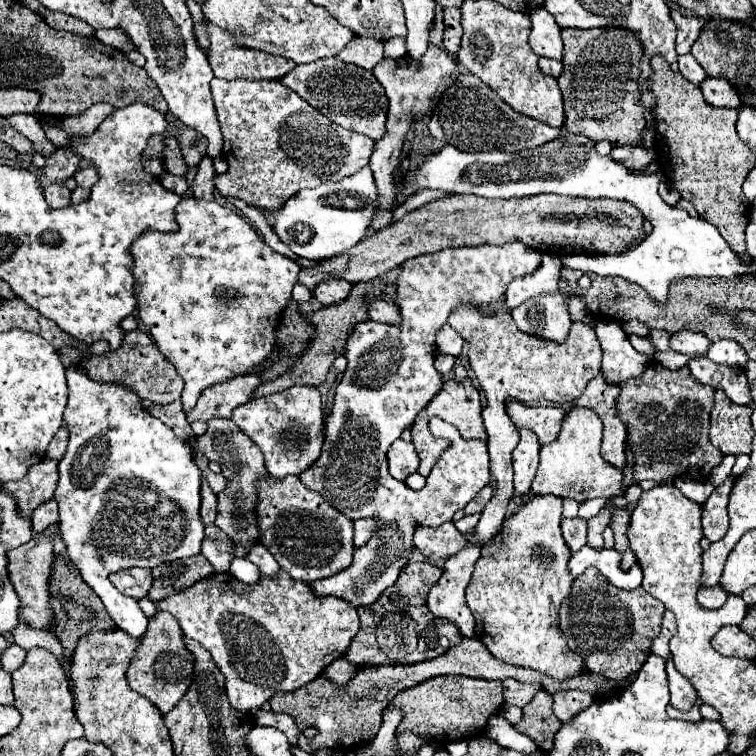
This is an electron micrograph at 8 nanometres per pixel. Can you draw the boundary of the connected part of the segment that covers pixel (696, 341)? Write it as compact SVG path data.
M677 332L671 338L671 350L687 356L703 356L711 348L711 340L699 332Z

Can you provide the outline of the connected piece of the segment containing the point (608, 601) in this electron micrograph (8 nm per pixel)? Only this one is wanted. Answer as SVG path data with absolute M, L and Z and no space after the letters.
M595 568L585 570L573 584L571 594L561 602L561 632L571 650L583 656L585 666L619 688L641 670L651 654L651 640L661 632L665 606L643 588L619 590Z

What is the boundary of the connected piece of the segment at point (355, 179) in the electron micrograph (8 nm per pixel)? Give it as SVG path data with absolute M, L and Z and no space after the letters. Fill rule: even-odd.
M365 166L341 182L327 182L315 190L301 190L301 194L295 194L295 198L291 198L279 214L269 214L265 218L279 240L285 242L297 256L319 262L353 248L367 236L367 230L377 214L377 198L379 194L373 172Z

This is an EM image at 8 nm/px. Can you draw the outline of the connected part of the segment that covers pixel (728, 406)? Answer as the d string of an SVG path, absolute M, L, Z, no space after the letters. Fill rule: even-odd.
M715 390L709 438L723 454L749 454L755 430L751 428L751 408L733 404L723 390Z

